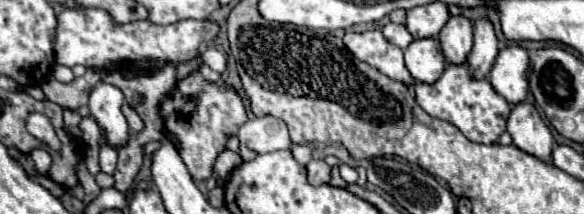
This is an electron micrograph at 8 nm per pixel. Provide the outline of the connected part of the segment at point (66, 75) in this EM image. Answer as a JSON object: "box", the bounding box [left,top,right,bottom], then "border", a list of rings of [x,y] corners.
{"box":[52,65,74,83],"border":[[[54,65],[52,75],[54,75],[54,79],[58,79],[60,83],[70,83],[70,81],[74,81],[72,69],[70,69],[70,67],[64,67],[64,65]]]}

